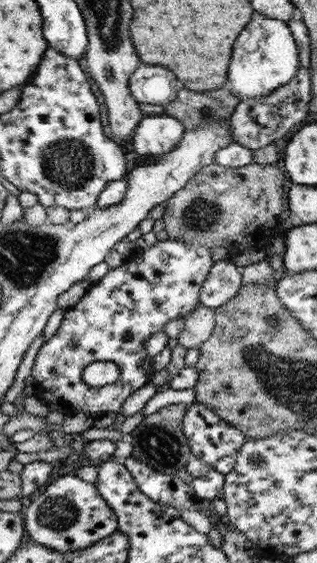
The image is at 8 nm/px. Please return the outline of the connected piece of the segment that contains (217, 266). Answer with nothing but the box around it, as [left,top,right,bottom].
[201,259,241,309]

